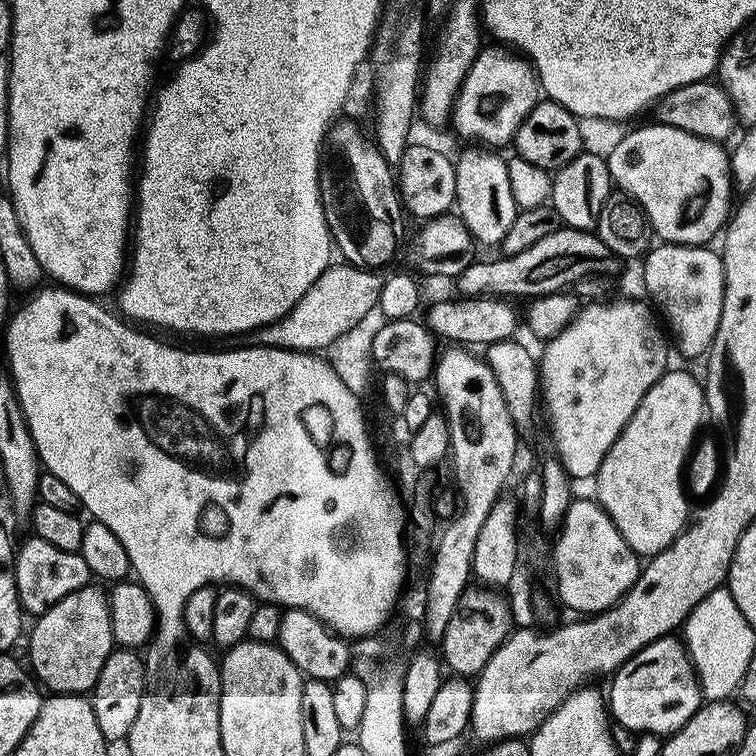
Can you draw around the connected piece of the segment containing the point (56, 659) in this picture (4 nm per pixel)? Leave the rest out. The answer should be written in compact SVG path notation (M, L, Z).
M95 586L79 588L74 594L66 594L66 598L47 605L43 612L36 625L33 628L31 625L27 637L28 656L32 659L30 668L35 679L56 694L91 693L106 658L114 651L109 593Z

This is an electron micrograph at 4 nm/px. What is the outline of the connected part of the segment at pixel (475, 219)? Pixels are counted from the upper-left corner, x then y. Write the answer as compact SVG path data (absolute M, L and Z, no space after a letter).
M468 146L464 153L461 154L460 160L455 161L456 165L456 202L455 207L458 209L459 219L469 228L471 239L477 245L480 244L496 244L503 245L508 231L518 215L518 209L514 202L514 194L510 190L510 174L508 173L507 163L502 159L499 160L499 155L493 154L488 150L481 150L476 146Z

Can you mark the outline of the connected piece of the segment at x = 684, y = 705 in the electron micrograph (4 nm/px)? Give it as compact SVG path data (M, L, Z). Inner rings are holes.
M672 634L650 642L638 655L631 656L610 683L606 688L606 704L611 719L621 728L652 738L673 736L702 707L700 682L688 649L683 639Z

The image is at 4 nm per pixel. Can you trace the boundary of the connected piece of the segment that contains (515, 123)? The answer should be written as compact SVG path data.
M481 47L450 112L450 123L462 139L468 140L464 142L492 150L500 150L496 148L515 141L517 130L542 96L540 82L531 63L507 47L496 47L500 48Z

